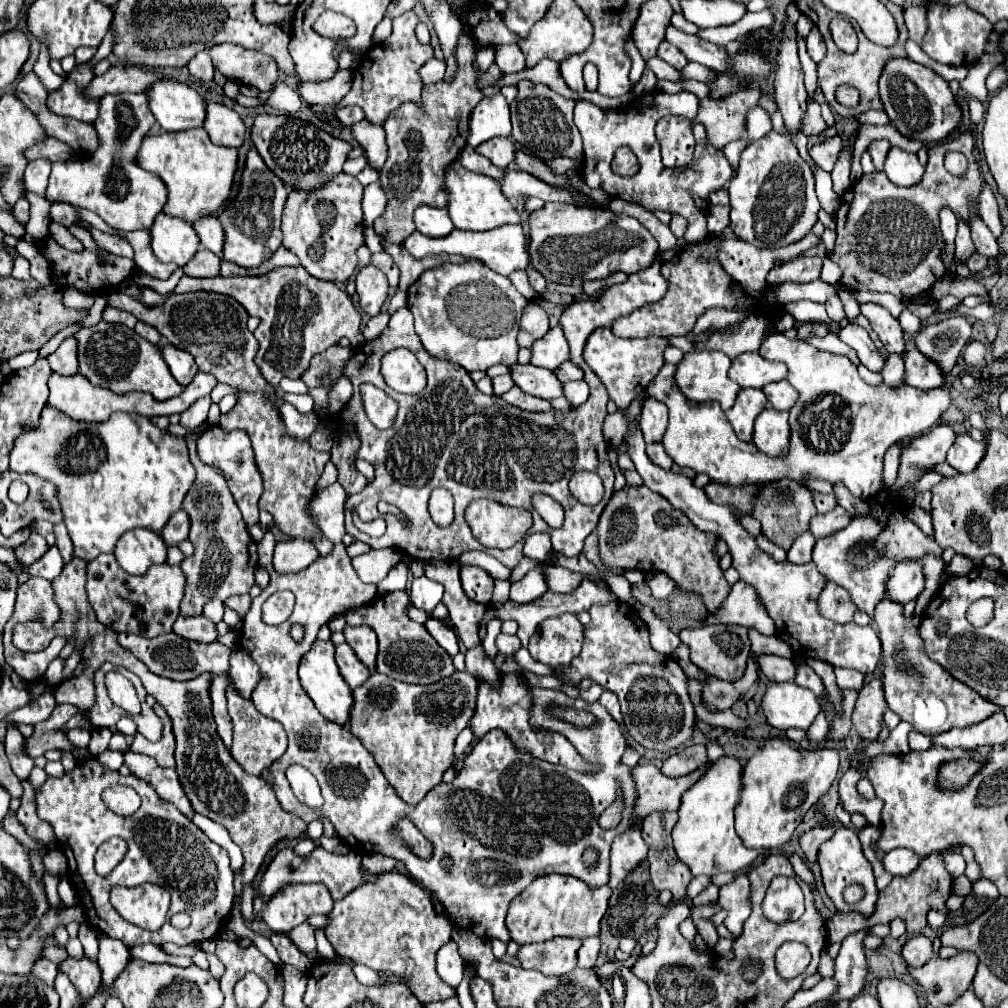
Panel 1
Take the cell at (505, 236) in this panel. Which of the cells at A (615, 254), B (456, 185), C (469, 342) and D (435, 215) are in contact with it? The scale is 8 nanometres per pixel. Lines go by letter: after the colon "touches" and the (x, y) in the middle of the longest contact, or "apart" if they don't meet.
A: touches (527, 249)
B: touches (487, 229)
C: touches (486, 265)
D: touches (431, 235)

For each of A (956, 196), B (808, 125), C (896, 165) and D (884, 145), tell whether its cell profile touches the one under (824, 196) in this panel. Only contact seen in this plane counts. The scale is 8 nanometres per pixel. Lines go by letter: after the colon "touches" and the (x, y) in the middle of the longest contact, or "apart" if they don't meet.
A: touches (839, 205)
B: apart
C: apart
D: apart

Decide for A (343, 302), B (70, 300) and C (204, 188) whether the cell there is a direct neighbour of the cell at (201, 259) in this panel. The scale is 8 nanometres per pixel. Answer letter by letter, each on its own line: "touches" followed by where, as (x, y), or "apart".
A: touches (200, 277)
B: apart
C: apart

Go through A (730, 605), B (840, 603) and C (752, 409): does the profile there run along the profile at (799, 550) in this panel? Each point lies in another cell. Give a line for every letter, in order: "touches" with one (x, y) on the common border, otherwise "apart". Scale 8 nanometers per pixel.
A: apart
B: apart
C: apart

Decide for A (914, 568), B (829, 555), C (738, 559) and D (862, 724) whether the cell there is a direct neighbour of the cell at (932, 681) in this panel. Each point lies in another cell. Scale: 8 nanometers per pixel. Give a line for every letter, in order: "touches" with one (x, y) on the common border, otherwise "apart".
A: touches (893, 600)
B: touches (874, 608)
C: touches (879, 642)
D: touches (883, 692)

